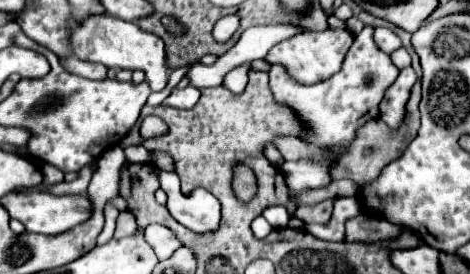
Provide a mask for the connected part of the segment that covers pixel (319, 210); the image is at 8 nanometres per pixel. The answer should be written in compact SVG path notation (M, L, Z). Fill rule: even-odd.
M327 199L317 205L311 205L311 207L297 207L295 217L299 217L305 225L309 225L309 223L325 225L325 223L329 223L329 219L333 215L333 203L335 203L335 199Z

